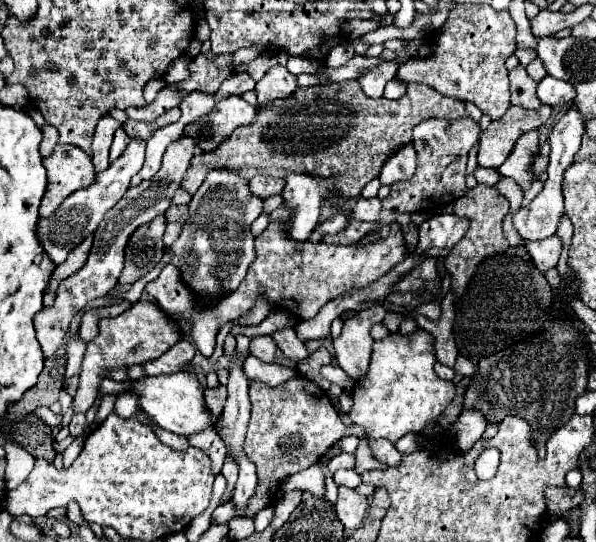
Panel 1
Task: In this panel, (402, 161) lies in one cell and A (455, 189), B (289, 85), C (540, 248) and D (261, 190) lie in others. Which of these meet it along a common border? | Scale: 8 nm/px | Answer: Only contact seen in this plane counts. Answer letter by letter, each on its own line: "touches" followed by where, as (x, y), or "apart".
A: touches (415, 166)
B: apart
C: apart
D: apart

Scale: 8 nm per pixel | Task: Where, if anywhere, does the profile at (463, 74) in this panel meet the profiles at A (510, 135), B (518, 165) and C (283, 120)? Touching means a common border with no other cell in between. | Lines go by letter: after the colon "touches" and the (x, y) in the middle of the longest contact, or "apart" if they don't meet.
A: touches (503, 115)
B: apart
C: touches (437, 90)

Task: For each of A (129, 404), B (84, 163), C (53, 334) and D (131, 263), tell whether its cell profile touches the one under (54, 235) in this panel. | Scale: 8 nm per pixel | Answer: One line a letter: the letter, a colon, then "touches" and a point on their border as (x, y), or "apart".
A: apart
B: touches (70, 195)
C: touches (110, 209)
D: apart

